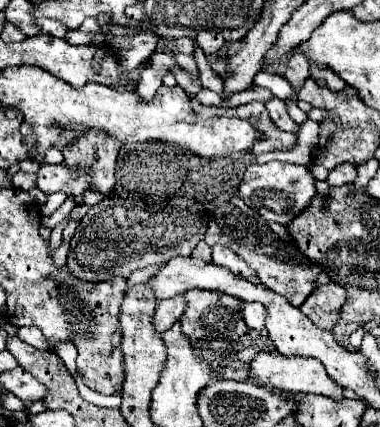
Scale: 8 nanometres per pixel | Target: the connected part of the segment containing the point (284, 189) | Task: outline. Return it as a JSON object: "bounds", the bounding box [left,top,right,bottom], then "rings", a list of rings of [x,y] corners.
{"bounds":[238,160,316,224],"rings":[[[274,160],[268,164],[250,164],[242,176],[238,194],[264,220],[284,224],[284,222],[290,222],[290,218],[298,216],[310,204],[312,196],[316,194],[316,186],[314,186],[314,178],[306,170],[306,166]]]}

